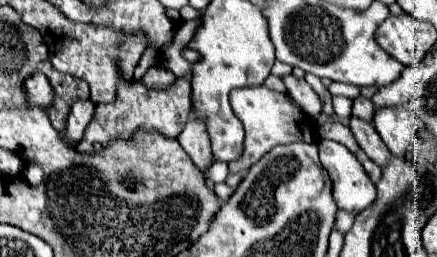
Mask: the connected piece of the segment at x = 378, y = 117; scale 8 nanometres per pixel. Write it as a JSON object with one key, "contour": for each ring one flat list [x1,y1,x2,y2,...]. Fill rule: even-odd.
{"contour":[[400,107,384,109,374,115,374,127,394,157,410,157,418,139,418,125,420,121,408,115,408,111,400,111]]}

